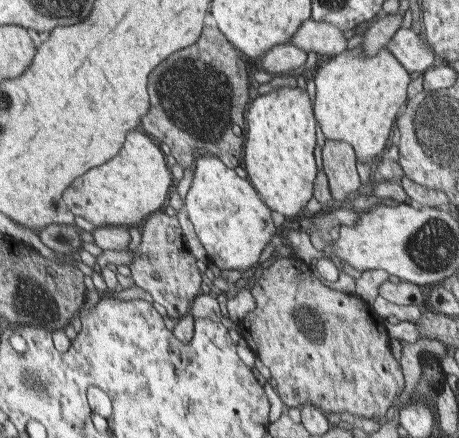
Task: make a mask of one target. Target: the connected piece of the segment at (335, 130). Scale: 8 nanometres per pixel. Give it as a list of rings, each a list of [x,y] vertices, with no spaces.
[[[358,45],[320,62],[314,79],[317,87],[315,107],[325,139],[347,142],[356,150],[361,162],[372,162],[385,150],[399,110],[407,102],[407,88],[412,80],[409,74],[387,47],[377,54],[366,55],[364,48]]]

